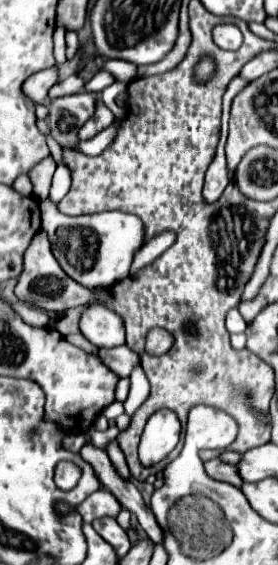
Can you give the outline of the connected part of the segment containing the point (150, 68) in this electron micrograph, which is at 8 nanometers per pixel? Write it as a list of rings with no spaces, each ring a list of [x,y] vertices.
[[[179,20],[179,38],[177,38],[173,50],[161,62],[139,66],[137,76],[143,78],[143,76],[153,76],[153,74],[161,74],[161,72],[169,72],[169,70],[177,68],[181,64],[181,60],[185,58],[187,50],[189,50],[189,26],[187,26],[187,30],[183,30],[181,20]]]

